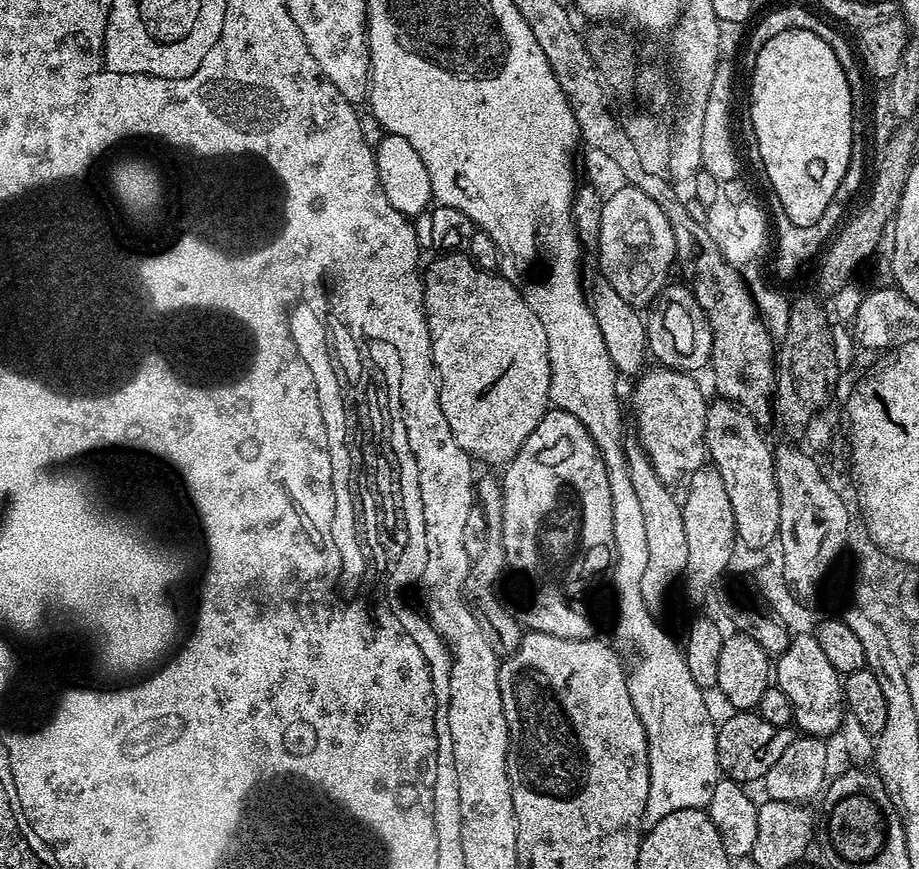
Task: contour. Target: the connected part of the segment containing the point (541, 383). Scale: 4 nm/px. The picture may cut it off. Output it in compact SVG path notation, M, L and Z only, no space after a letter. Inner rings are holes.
M440 254L437 260L425 267L422 272L422 287L424 289L424 315L428 318L428 333L432 343L432 366L440 389L440 405L442 414L446 414L446 422L450 426L452 440L458 443L461 453L488 464L505 465L516 456L518 450L534 434L534 426L542 422L542 418L550 411L548 391L550 390L551 372L550 358L547 357L546 331L542 322L527 306L520 290L508 280L504 274L495 271L484 271L471 258L464 254Z

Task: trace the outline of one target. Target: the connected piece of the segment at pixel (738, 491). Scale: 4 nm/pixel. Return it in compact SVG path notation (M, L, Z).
M722 399L709 403L708 421L704 423L706 452L711 467L722 478L726 498L730 498L732 520L736 523L736 540L748 548L775 545L780 535L776 462L773 449L770 444L768 448L763 434L761 426L735 404Z

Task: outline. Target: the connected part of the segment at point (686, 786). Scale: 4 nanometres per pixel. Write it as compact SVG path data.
M650 638L638 639L640 665L628 672L630 702L634 702L634 710L638 710L648 743L650 794L644 811L645 829L653 828L666 818L666 814L674 814L674 810L707 809L710 798L714 798L714 786L718 786L722 778L716 753L718 724L708 713L705 689L699 688L694 678L690 678L679 643L673 648L670 642L664 644L668 648L668 668L662 670L662 656L654 652L648 640Z

